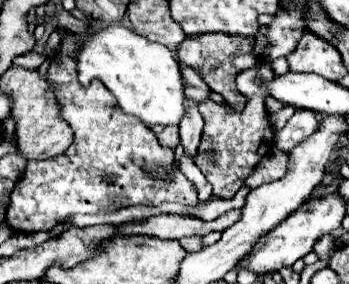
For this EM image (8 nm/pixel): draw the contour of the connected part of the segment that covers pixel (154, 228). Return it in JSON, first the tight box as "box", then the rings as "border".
{"box":[128,209,240,239],"border":[[[232,209],[214,221],[202,221],[190,215],[156,215],[144,221],[128,223],[128,235],[152,235],[162,239],[180,239],[186,235],[206,235],[210,231],[224,231],[240,219],[240,209]]]}

